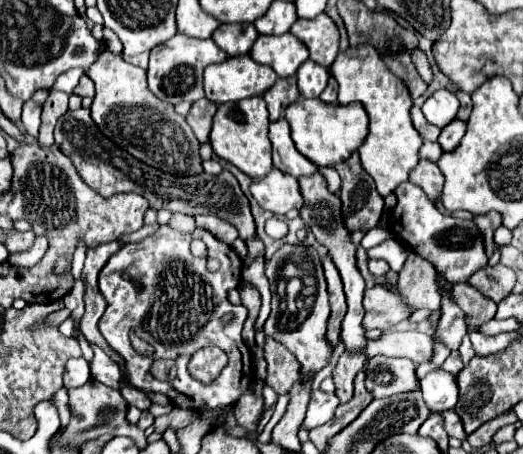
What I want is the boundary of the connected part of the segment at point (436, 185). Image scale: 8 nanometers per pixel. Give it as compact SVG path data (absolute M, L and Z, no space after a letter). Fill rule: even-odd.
M421 160L419 166L411 172L409 182L421 186L421 190L429 196L431 202L437 202L441 198L443 190L443 172L439 170L437 164L431 164L427 160Z

